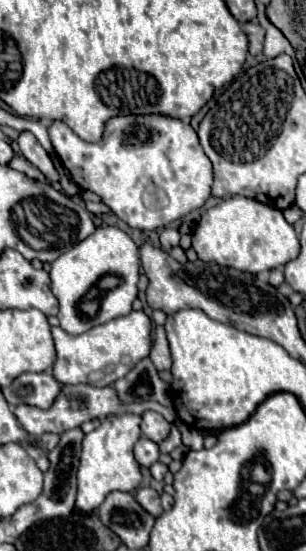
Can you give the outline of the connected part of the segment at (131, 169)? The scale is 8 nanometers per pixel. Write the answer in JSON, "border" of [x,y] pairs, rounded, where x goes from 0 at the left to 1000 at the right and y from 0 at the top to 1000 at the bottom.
{"border":[[[529,207],[373,211],[346,221],[346,236],[327,258],[275,258],[196,218],[176,218],[163,225],[157,243],[209,305],[235,316],[235,327],[268,345],[294,345],[320,352],[333,367],[359,374],[366,385],[392,399],[405,399],[425,414],[451,414],[451,417],[536,414],[536,407],[601,396],[614,385],[667,374],[667,367],[686,356],[693,294],[667,279],[641,236],[588,214],[542,214]]]}

